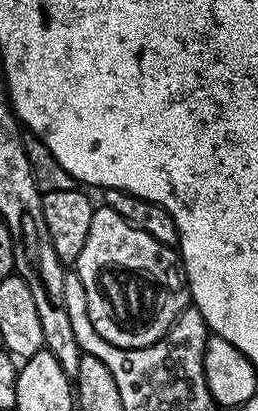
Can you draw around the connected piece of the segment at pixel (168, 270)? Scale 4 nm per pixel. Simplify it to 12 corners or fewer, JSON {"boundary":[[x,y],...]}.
{"boundary":[[105,205],[76,273],[92,329],[152,345],[191,302],[179,252]]}

